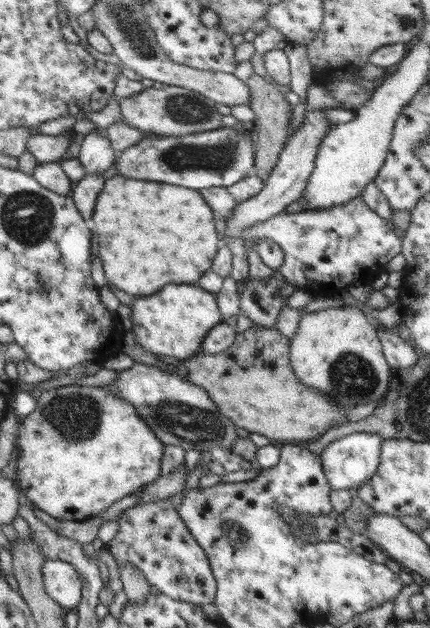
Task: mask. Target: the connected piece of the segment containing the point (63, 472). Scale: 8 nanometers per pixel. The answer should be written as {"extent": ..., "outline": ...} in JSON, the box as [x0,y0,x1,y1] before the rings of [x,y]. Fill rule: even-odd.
{"extent":[16,385,164,521],"outline":[[[69,385],[51,388],[36,395],[35,410],[19,423],[19,434],[16,444],[19,445],[19,456],[17,460],[16,476],[19,480],[19,490],[33,502],[34,506],[57,518],[57,520],[82,521],[89,517],[101,515],[102,512],[111,506],[111,503],[125,498],[128,494],[135,492],[144,484],[151,484],[157,477],[160,477],[161,456],[163,455],[164,444],[159,442],[159,438],[151,432],[151,428],[141,420],[141,416],[135,412],[135,408],[123,398],[117,398],[109,390],[103,387],[89,387],[83,385]]]}

